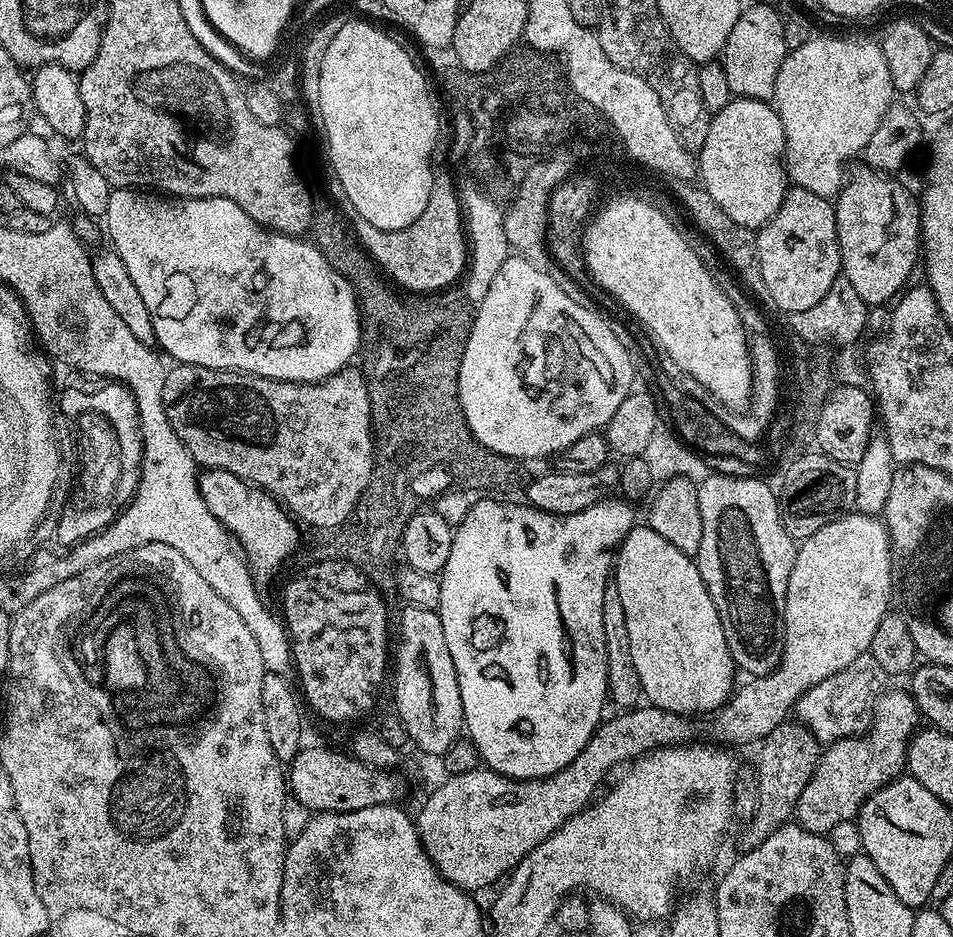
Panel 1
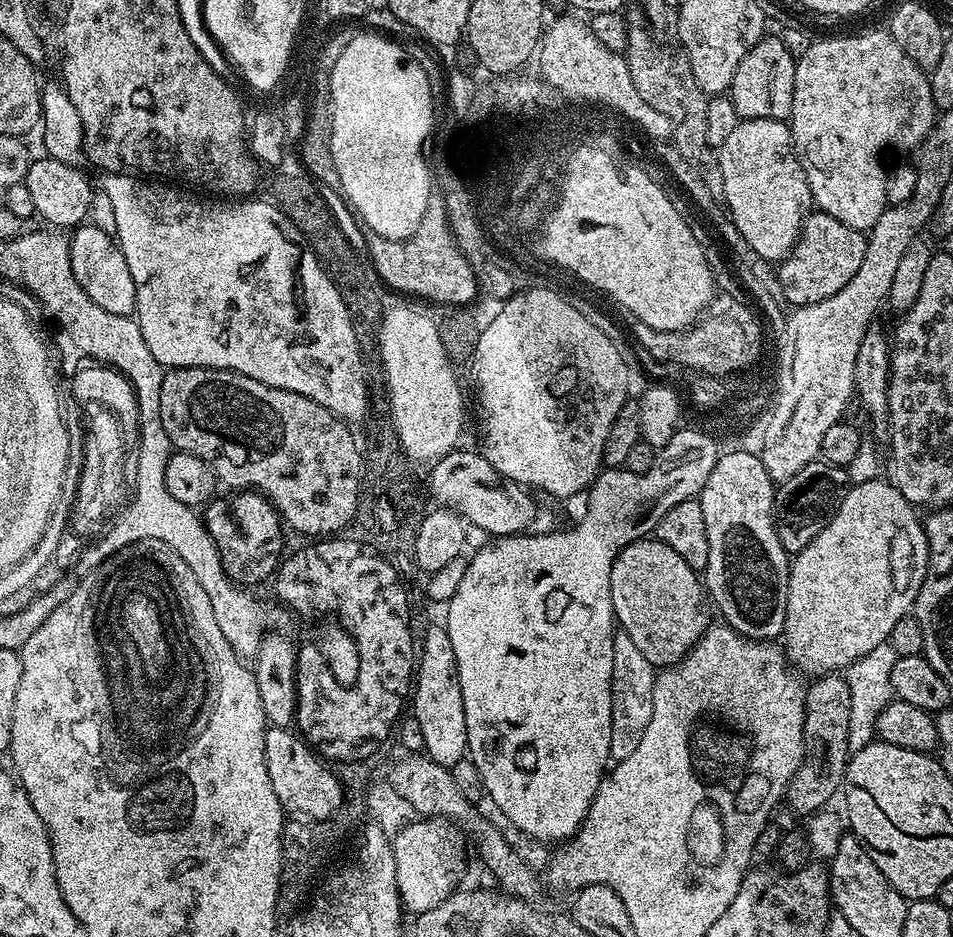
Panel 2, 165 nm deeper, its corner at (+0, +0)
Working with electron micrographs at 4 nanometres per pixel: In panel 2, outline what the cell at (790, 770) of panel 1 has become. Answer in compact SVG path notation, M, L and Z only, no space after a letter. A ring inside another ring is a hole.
M829 674L827 676L815 677L807 685L804 693L804 757L794 774L792 781L788 784L786 793L786 804L789 804L796 812L811 814L819 812L832 799L837 799L844 782L844 772L848 769L847 732L850 730L850 690L845 677L840 674Z

